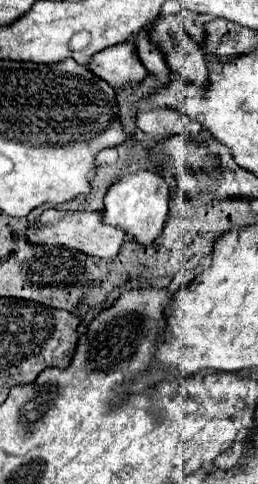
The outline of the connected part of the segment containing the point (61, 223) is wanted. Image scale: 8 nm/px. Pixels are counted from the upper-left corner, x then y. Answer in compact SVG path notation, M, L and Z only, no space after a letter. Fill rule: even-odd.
M45 210L29 228L27 228L27 240L37 246L65 246L79 250L87 256L97 258L111 258L121 250L121 244L125 242L125 232L107 226L101 222L101 212L59 212L59 210Z

